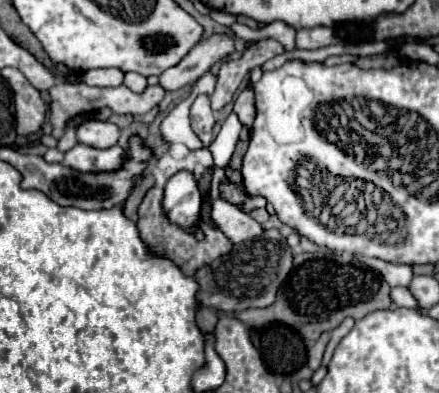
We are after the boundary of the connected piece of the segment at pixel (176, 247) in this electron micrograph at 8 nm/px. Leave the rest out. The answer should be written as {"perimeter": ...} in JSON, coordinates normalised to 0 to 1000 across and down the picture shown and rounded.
{"perimeter":[[[349,476],[349,481],[330,496],[330,506],[326,506],[321,527],[317,527],[312,578],[317,578],[317,593],[321,593],[326,613],[339,618],[339,628],[349,628],[353,644],[376,649],[376,654],[385,654],[390,664],[399,664],[399,674],[403,674],[421,700],[440,700],[440,695],[444,695],[449,684],[458,684],[462,674],[476,674],[485,659],[494,659],[494,654],[503,654],[503,649],[517,649],[517,644],[526,639],[531,623],[522,618],[522,608],[517,608],[494,578],[485,578],[485,573],[472,573],[472,567],[453,562],[449,578],[462,588],[462,608],[449,608],[435,588],[421,588],[421,583],[412,583],[408,573],[390,567],[385,552],[376,547],[376,537],[371,537],[367,511],[371,511],[371,481]]]}

